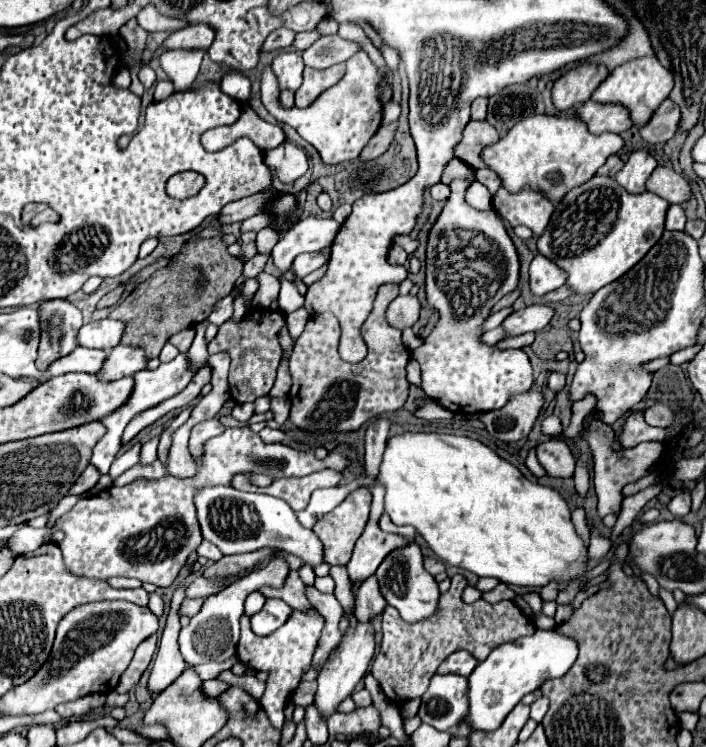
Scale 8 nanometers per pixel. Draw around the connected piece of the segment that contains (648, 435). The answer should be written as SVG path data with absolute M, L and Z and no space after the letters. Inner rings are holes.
M636 412L626 420L624 430L620 434L620 442L622 442L624 448L632 448L632 446L636 446L640 442L646 442L646 440L664 440L664 442L668 442L670 432L672 430L662 430L662 428L648 426L644 422L644 414Z

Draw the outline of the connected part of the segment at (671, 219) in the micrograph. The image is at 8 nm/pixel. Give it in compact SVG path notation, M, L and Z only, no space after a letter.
M670 204L668 212L666 212L666 228L668 230L684 230L684 224L686 224L684 208L678 204Z

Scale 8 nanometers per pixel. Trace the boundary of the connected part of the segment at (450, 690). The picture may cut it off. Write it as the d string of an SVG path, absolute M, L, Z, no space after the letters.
M434 674L430 678L428 690L422 694L422 706L418 712L422 722L434 726L436 730L452 730L462 722L466 714L468 714L468 680L456 674L446 674L446 676Z

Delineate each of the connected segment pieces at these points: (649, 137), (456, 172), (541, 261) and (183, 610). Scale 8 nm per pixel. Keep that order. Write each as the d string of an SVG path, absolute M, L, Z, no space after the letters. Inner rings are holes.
M666 98L654 112L652 120L644 128L640 128L640 134L650 144L666 142L674 136L678 122L680 122L680 108L676 108L676 104L670 98Z
M454 158L454 160L450 160L448 162L448 168L444 168L444 176L442 176L442 180L440 182L444 182L444 184L452 184L452 180L456 180L456 178L462 178L462 180L474 180L474 170L472 168L468 168L468 164L464 164L462 160L458 160L458 158Z
M536 254L530 264L530 290L536 296L544 296L546 292L552 292L560 288L566 282L566 274L550 262L546 256Z
M186 598L186 600L180 604L178 616L192 616L192 614L200 612L202 604L204 604L204 600L202 600L202 598L196 598L196 600L188 600L188 598Z

